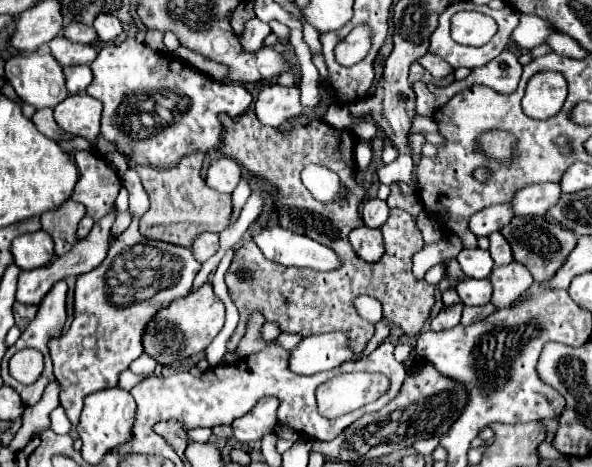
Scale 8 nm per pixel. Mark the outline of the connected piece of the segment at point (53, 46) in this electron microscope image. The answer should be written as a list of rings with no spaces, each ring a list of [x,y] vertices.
[[[62,34],[48,42],[52,56],[58,60],[62,67],[75,65],[90,65],[90,62],[98,56],[98,50],[90,44],[76,44],[64,38]]]

